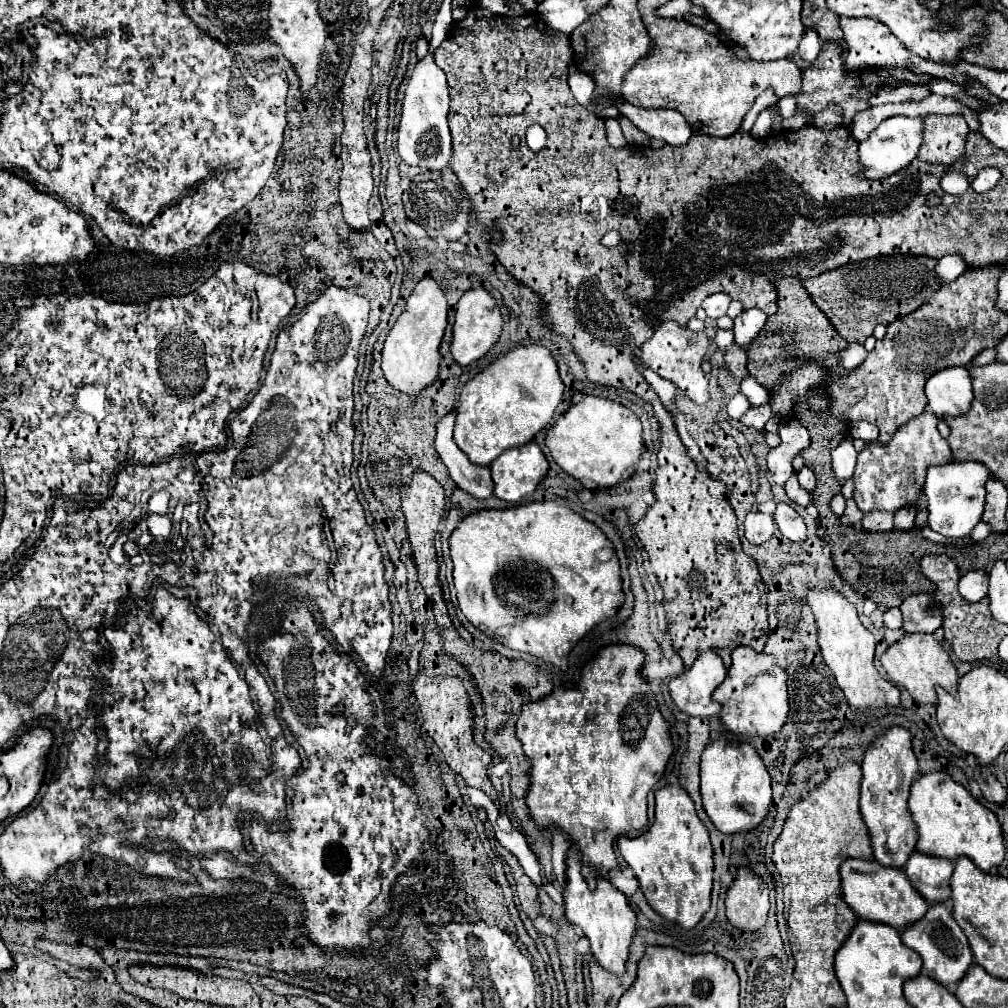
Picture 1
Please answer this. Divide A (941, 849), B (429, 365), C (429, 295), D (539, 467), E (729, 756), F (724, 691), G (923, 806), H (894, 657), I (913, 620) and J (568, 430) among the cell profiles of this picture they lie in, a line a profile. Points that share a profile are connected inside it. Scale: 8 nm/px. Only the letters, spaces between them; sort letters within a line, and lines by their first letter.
A G
B C
D
E
F
H
I
J

